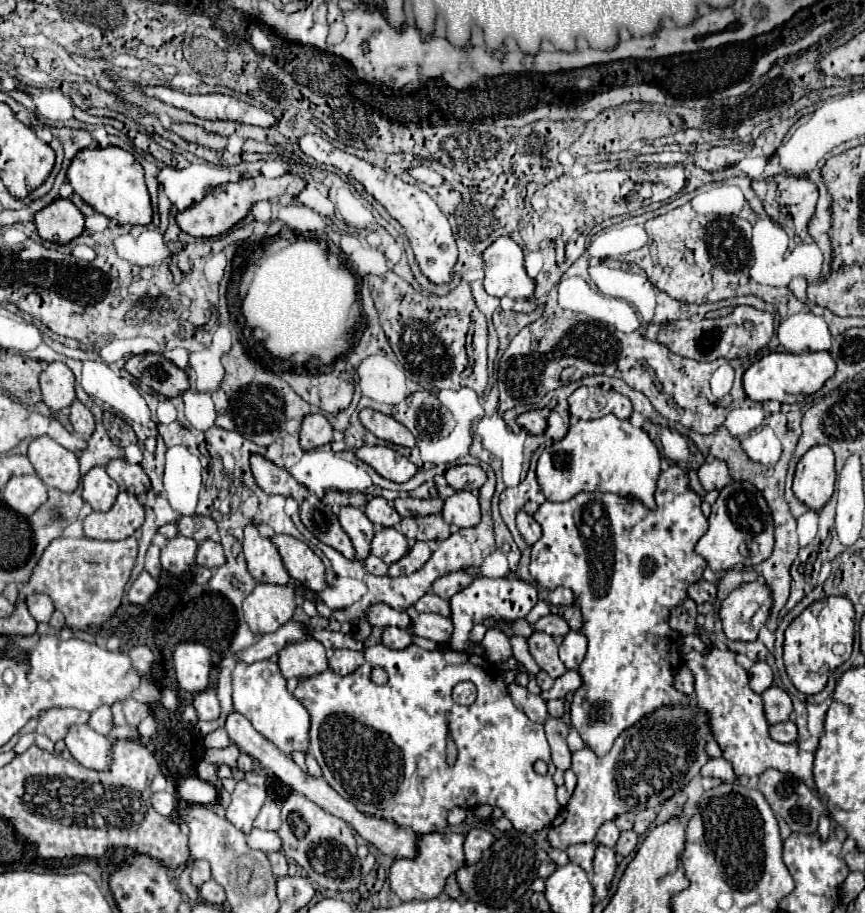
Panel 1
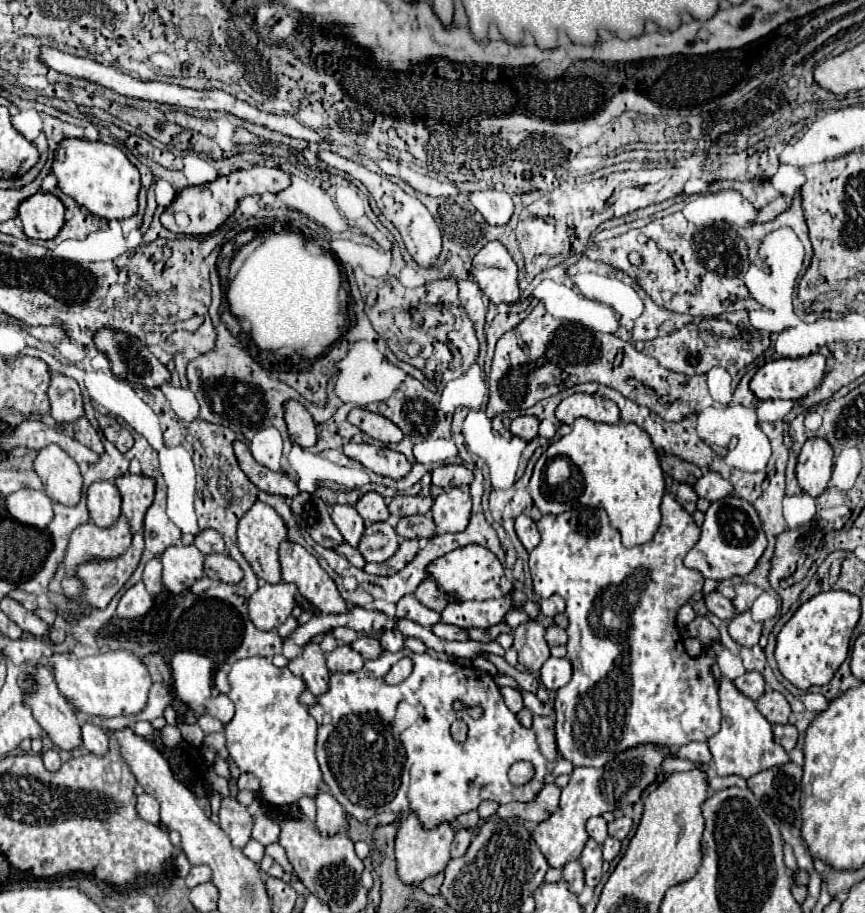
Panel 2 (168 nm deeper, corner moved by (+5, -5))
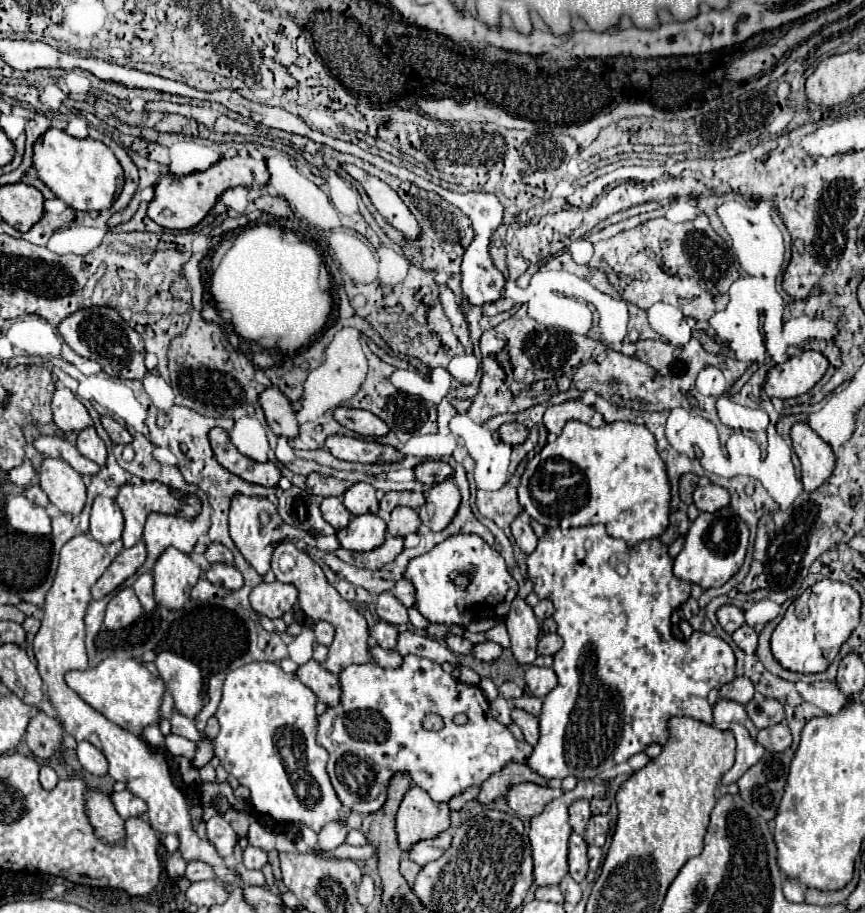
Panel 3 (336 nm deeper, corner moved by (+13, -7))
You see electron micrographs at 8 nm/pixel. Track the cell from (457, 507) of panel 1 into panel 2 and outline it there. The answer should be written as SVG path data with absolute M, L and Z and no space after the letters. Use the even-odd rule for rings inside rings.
M451 488L435 498L431 508L436 533L456 533L467 528L471 514L471 498L465 488Z

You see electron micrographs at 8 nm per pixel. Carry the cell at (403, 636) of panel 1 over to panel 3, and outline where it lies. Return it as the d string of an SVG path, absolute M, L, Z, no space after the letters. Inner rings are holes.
M377 622L373 626L373 632L371 632L373 640L381 646L381 648L389 648L389 650L395 650L397 648L397 638L399 638L399 628L389 624L389 622Z

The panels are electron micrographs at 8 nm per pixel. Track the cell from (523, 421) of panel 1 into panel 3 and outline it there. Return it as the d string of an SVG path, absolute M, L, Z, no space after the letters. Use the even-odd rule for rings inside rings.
M509 422L509 424L503 424L499 428L499 434L501 434L503 442L509 442L511 446L519 446L527 440L529 430L521 422Z

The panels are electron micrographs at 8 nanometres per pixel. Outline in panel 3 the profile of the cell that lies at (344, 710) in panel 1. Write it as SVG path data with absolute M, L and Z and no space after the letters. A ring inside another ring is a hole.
M407 654L403 656L401 666L393 670L379 668L373 662L349 666L339 674L339 688L339 704L327 708L321 716L317 716L317 742L329 752L327 774L341 804L363 816L381 810L387 798L387 786L395 774L411 776L413 786L423 788L433 802L443 804L453 796L463 794L469 786L481 786L489 776L501 772L513 760L527 764L527 758L533 752L527 742L515 740L509 728L491 716L489 702L479 686L465 684L453 678L451 674L443 672L441 664L421 656ZM431 712L439 714L445 720L445 726L439 732L429 732L421 726L423 718ZM455 714L465 714L469 718L467 724L453 724Z

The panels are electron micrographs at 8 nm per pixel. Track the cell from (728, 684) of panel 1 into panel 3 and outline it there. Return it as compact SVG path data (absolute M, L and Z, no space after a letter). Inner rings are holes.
M725 698L717 700L717 704L713 706L713 720L715 728L733 732L737 740L735 764L723 774L723 784L733 784L763 758L765 748L757 744L757 728L749 720L743 704Z

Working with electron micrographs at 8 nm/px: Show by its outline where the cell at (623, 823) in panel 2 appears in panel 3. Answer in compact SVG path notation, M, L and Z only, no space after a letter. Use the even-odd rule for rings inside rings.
M593 816L593 820L589 822L587 826L587 836L585 840L589 844L595 844L595 846L603 846L605 844L605 838L609 834L609 816Z

